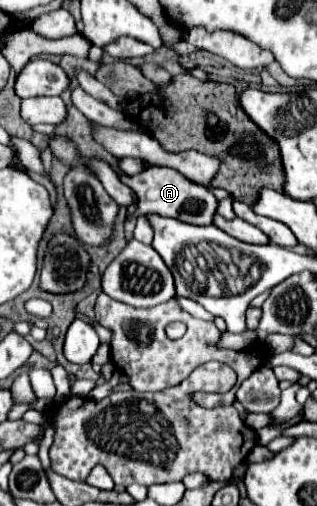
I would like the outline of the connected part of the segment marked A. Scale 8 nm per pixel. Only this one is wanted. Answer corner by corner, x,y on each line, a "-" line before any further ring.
149,165
137,175
121,175
121,181
135,191
139,199
137,213
157,213
161,217
173,217
191,225
211,225
213,221
213,213
217,209
217,199
213,197
213,193
207,187
185,179
179,171
173,171
171,167

